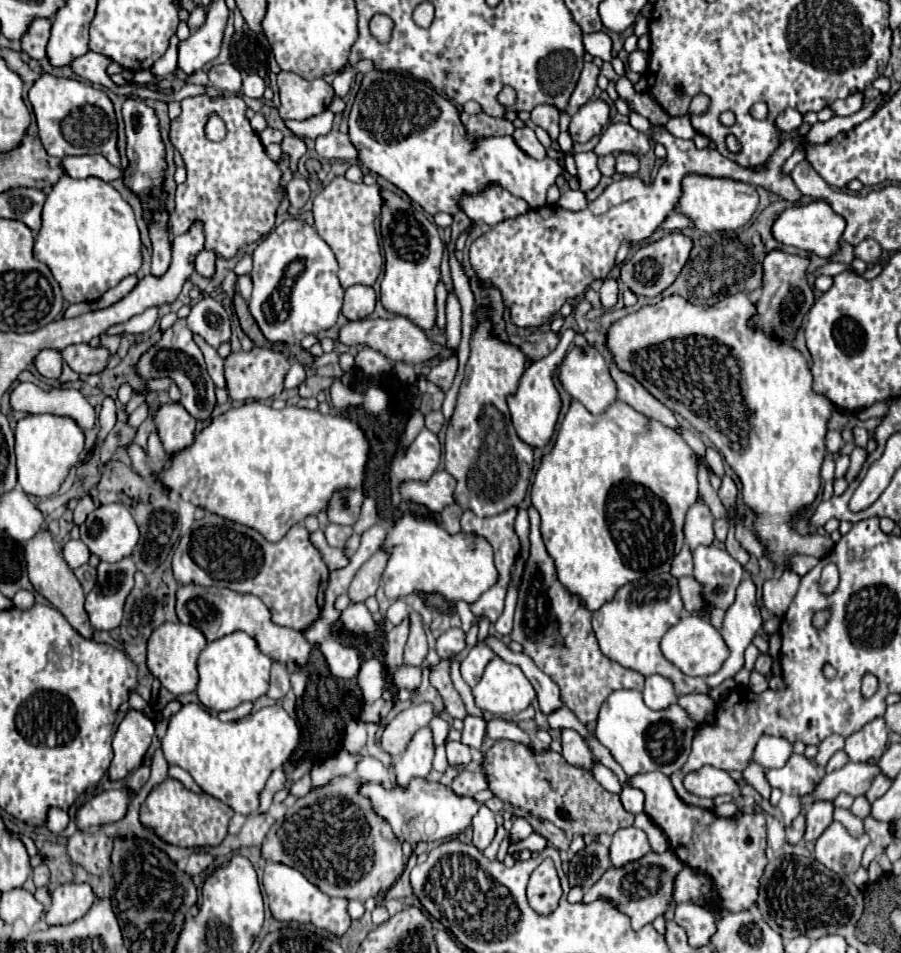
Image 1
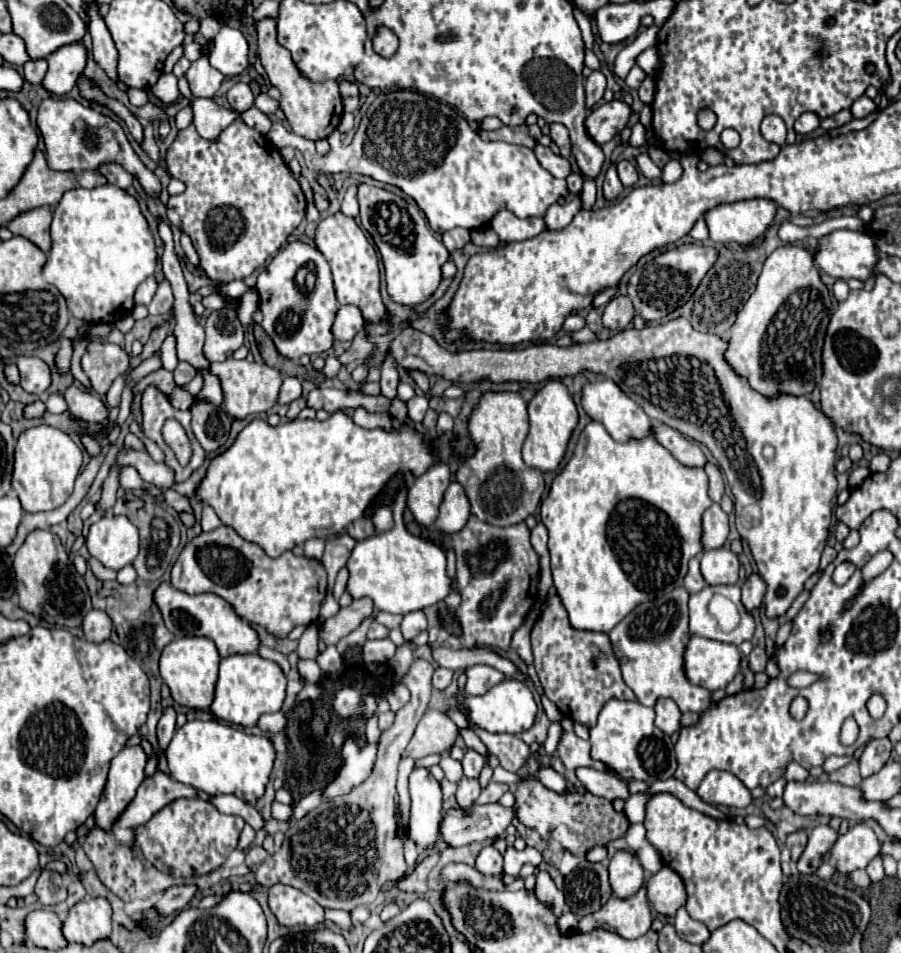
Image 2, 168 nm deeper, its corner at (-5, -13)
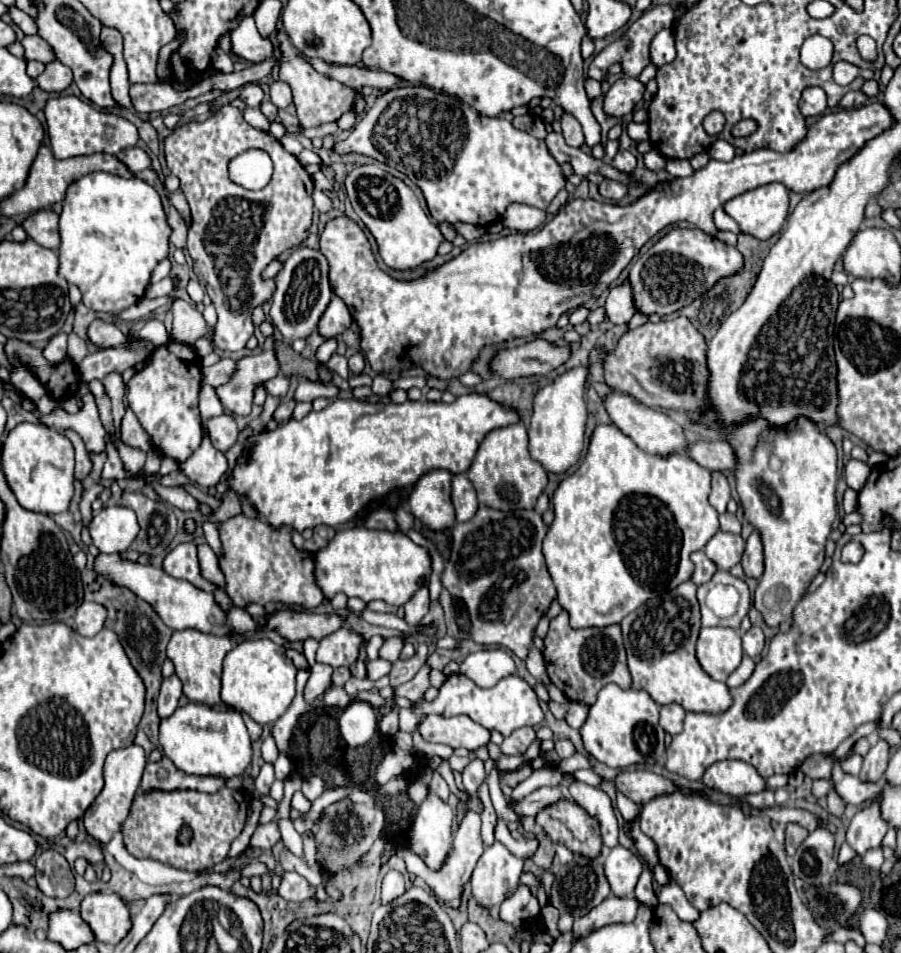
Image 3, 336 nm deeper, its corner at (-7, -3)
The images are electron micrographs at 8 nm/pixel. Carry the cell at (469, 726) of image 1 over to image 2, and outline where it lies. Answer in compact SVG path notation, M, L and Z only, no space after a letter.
M467 750L461 764L463 764L463 772L467 778L479 778L479 774L485 766L485 758L481 754L477 754L475 750Z

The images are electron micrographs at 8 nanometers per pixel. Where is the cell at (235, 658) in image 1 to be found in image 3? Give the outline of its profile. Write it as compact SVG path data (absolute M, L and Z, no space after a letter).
M245 638L223 660L221 700L233 708L245 710L257 724L275 722L295 698L297 668L285 656L285 648L269 638Z

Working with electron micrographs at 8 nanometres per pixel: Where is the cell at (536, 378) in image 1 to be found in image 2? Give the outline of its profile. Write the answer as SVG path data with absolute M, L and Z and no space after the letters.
M549 380L543 390L539 390L535 394L535 398L529 402L529 434L527 440L523 444L523 460L527 466L537 468L541 472L553 472L557 470L557 466L561 464L569 438L573 434L573 430L577 428L579 422L579 414L575 408L575 402L567 390L567 386L561 380Z

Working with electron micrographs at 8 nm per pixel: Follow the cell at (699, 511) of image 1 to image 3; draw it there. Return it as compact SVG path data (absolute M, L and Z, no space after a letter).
M713 472L713 490L709 494L709 504L719 512L723 514L725 512L725 506L731 498L731 492L729 492L729 484L727 484L727 478L721 474L721 472Z

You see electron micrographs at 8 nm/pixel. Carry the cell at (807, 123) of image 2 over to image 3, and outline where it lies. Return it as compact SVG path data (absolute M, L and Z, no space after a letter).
M817 86L805 88L803 96L801 96L801 102L799 102L799 110L801 110L801 114L805 118L807 116L821 116L827 110L827 96L825 96L825 92L821 88L817 88Z

